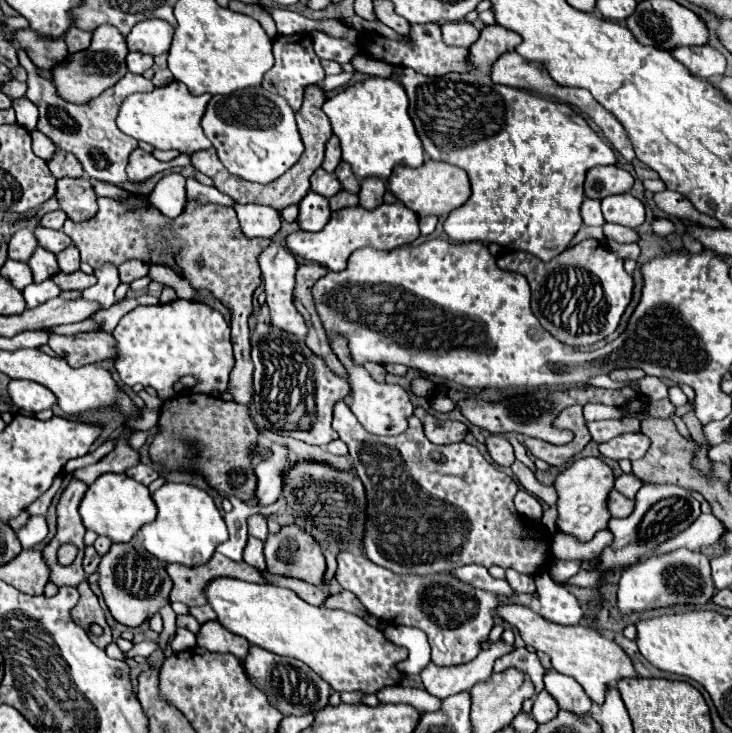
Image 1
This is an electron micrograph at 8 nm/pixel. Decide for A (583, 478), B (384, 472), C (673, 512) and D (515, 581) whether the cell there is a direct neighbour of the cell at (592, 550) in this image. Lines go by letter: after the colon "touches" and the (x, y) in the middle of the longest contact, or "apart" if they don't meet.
A: touches (580, 539)
B: touches (550, 549)
C: touches (610, 543)
D: apart

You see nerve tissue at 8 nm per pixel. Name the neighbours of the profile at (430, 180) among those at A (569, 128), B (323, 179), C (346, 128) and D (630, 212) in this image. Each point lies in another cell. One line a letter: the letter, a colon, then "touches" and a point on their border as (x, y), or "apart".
A: touches (463, 171)
B: apart
C: touches (404, 165)
D: apart

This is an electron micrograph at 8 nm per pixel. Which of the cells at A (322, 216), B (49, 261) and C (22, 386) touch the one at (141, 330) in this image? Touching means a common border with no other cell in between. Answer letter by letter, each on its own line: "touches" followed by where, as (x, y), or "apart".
A: apart
B: apart
C: apart

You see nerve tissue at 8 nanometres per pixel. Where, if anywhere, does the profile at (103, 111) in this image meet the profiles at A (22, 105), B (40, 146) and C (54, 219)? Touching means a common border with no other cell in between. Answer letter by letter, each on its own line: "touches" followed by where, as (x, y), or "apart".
A: touches (37, 109)
B: touches (47, 137)
C: apart

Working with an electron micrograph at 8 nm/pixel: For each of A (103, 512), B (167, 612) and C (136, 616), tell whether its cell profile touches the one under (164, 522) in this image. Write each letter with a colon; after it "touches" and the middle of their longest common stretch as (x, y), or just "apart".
A: touches (155, 516)
B: apart
C: touches (149, 551)

